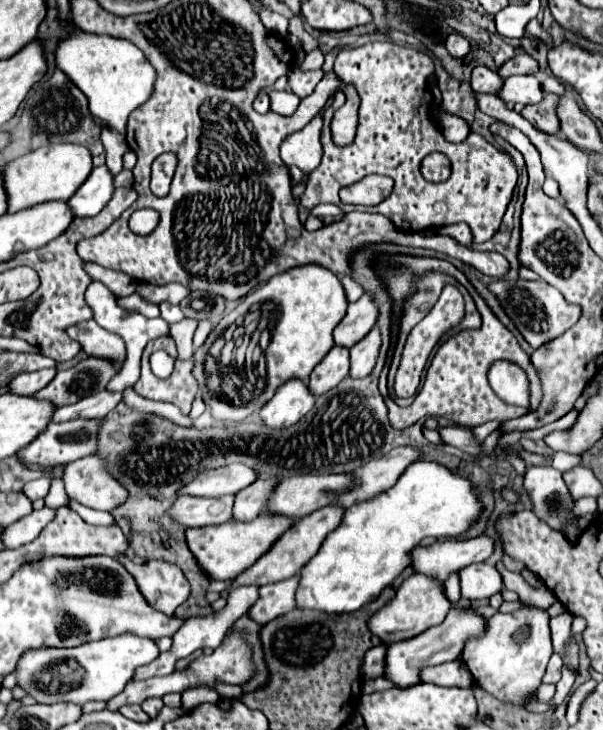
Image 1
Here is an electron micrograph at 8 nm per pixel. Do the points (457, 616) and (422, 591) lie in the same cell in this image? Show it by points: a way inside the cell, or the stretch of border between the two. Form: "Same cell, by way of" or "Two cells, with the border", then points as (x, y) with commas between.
Two cells, with the border (386, 644), (412, 639), (412, 637), (417, 637), (426, 629), (439, 625), (447, 617), (448, 611), (453, 606)

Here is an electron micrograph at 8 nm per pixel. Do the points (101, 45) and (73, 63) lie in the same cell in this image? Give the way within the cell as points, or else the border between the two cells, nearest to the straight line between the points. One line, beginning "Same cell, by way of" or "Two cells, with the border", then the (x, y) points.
Same cell, by way of (89, 62)

